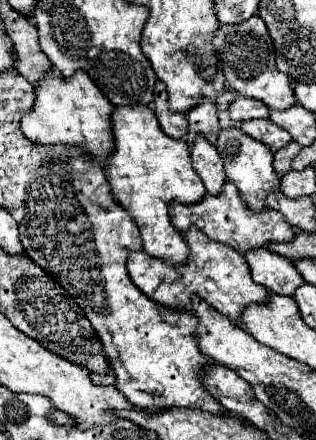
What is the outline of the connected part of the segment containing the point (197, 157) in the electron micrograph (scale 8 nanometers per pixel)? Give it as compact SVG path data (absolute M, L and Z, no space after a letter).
M197 136L191 146L191 160L197 176L203 180L209 194L219 194L223 182L227 180L223 174L223 160L219 152L203 138Z

